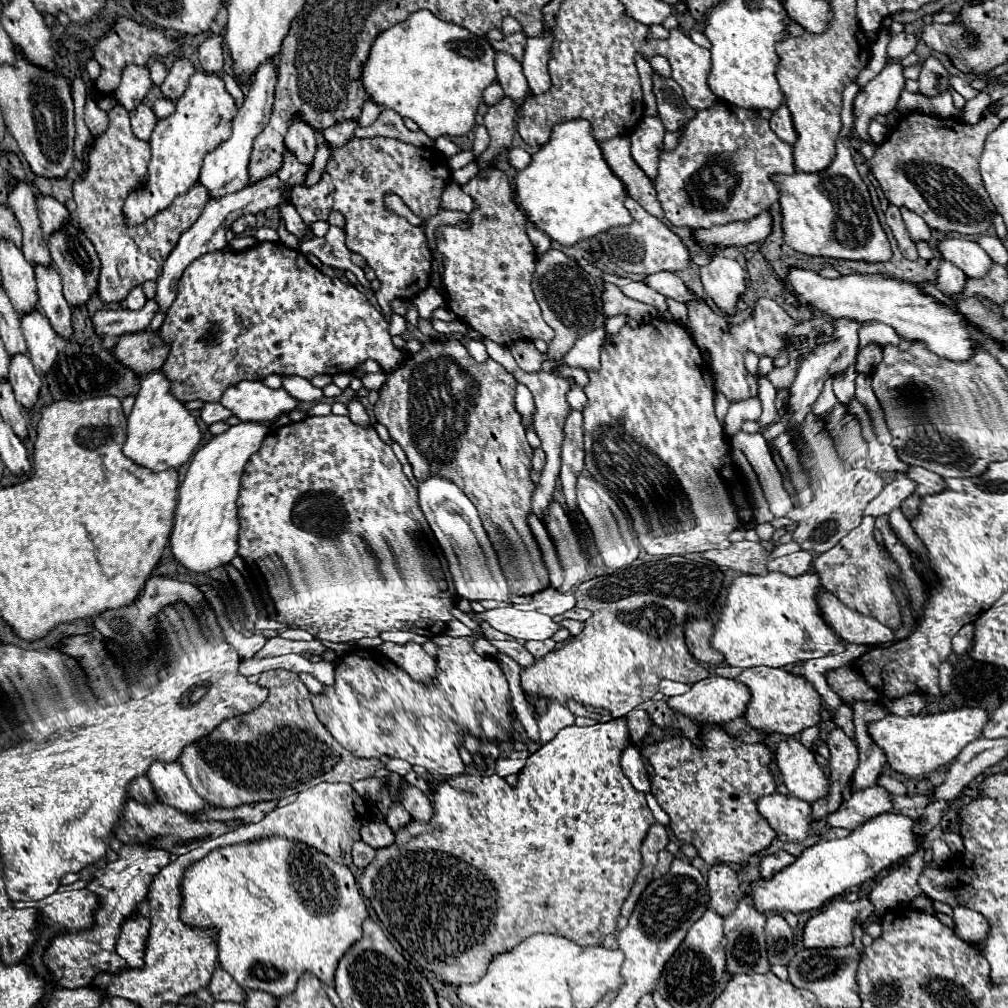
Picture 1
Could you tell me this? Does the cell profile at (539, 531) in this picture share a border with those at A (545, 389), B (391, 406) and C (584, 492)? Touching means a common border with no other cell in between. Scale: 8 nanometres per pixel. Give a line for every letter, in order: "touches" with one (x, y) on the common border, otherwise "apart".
A: touches (537, 517)
B: touches (539, 548)
C: apart

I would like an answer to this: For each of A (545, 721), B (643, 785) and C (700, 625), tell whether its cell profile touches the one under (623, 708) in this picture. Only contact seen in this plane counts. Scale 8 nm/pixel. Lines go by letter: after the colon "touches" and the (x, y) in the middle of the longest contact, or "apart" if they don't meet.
A: touches (559, 702)
B: apart
C: touches (684, 637)

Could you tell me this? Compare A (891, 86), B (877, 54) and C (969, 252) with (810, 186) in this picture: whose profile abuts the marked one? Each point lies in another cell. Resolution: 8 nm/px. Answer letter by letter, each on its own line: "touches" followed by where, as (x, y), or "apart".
A: touches (852, 109)
B: touches (856, 84)
C: apart

